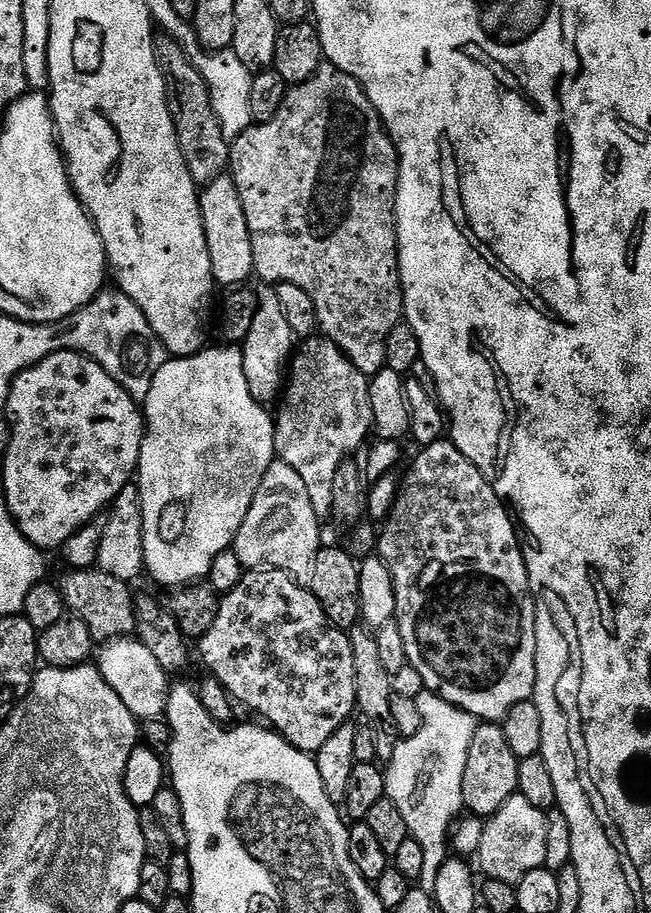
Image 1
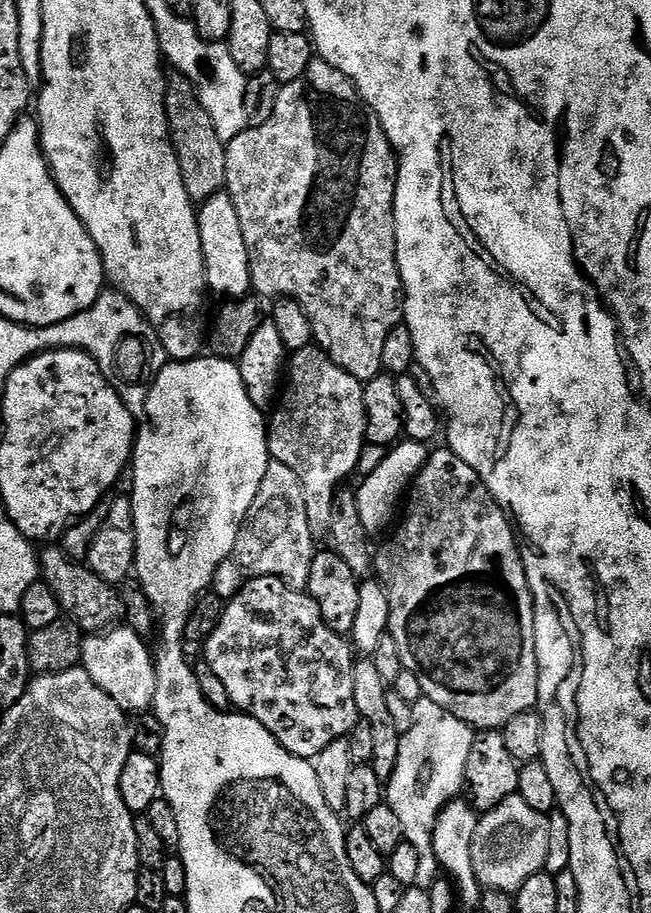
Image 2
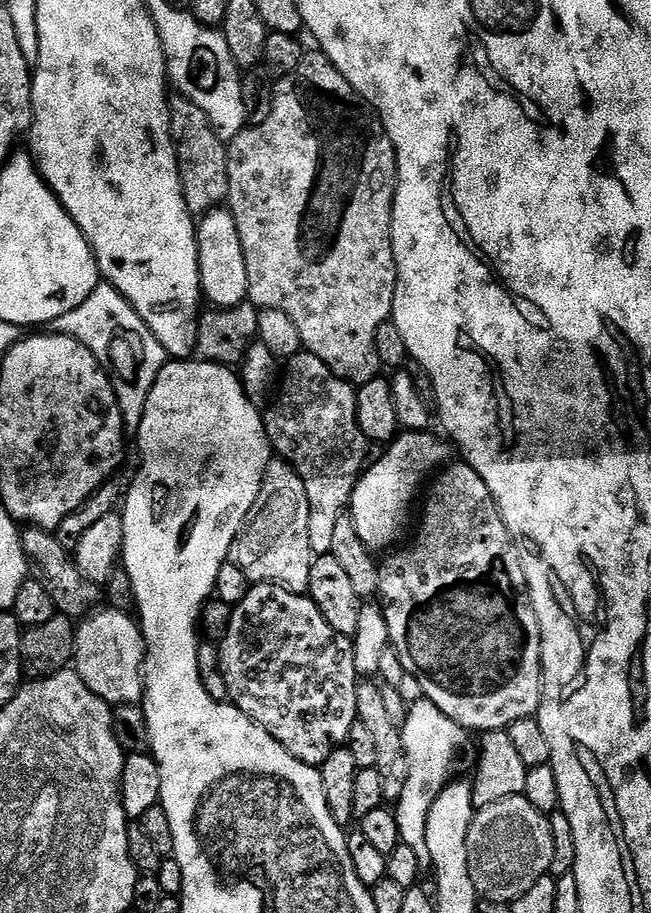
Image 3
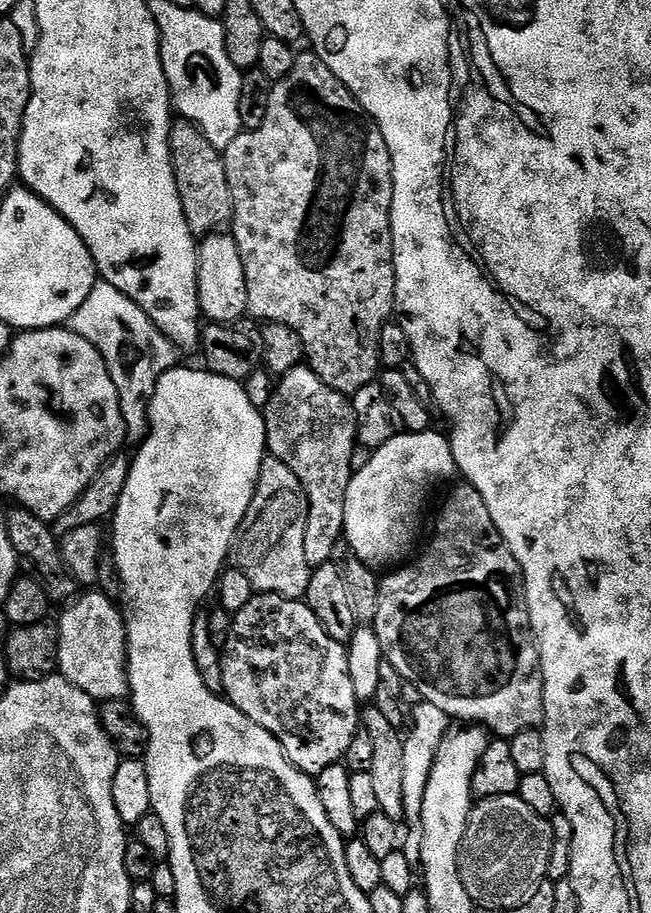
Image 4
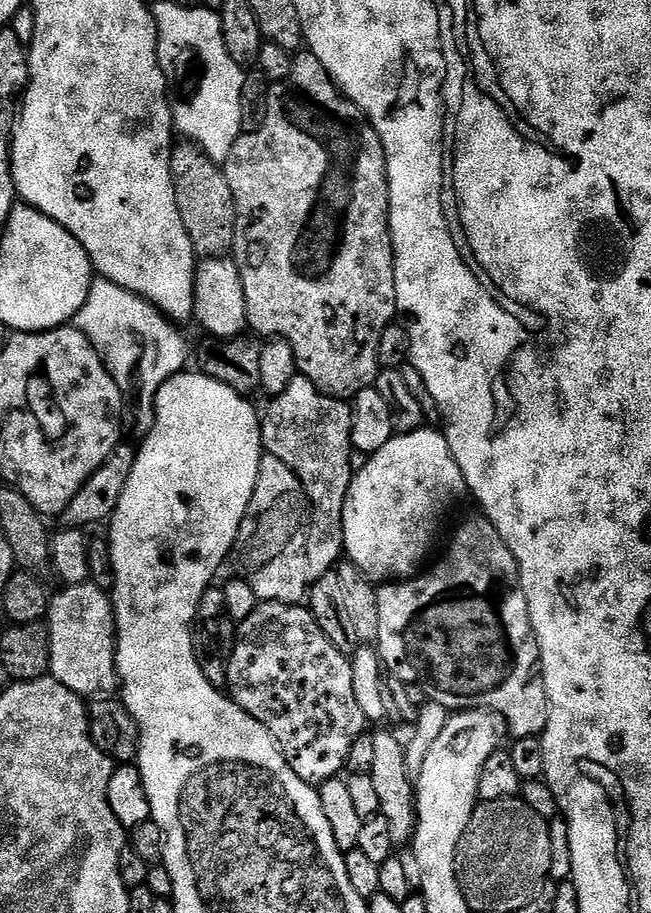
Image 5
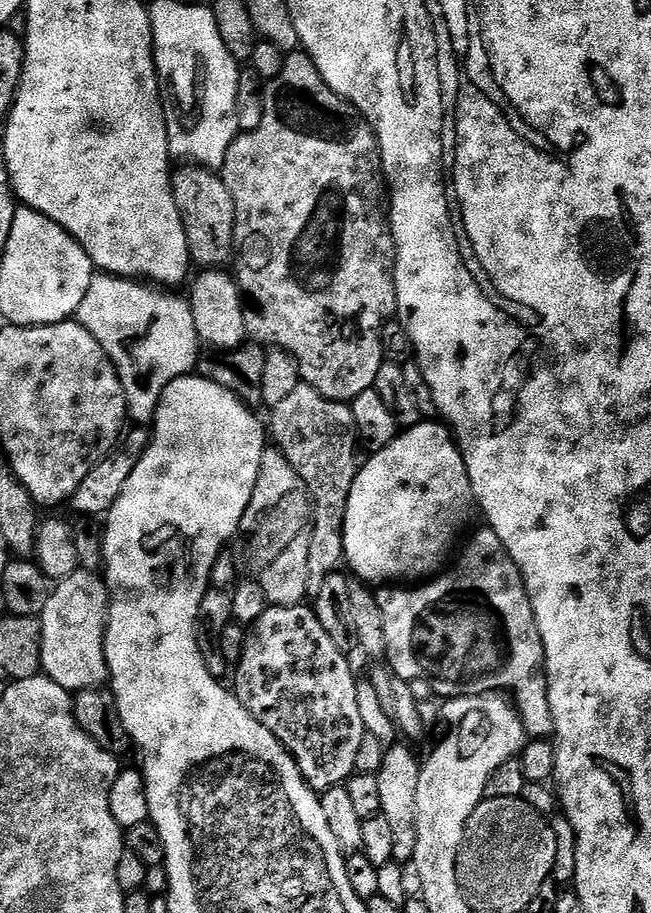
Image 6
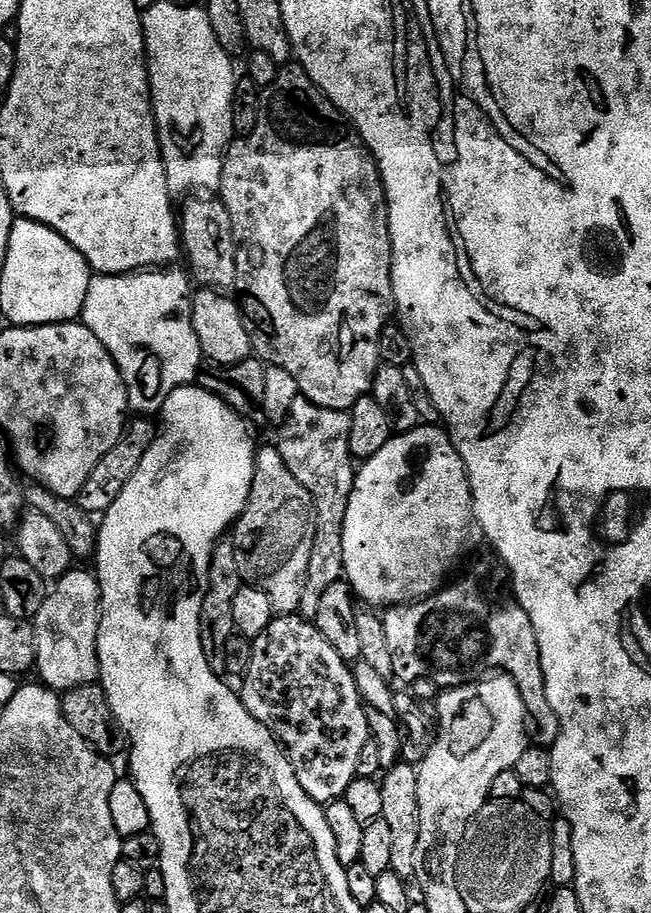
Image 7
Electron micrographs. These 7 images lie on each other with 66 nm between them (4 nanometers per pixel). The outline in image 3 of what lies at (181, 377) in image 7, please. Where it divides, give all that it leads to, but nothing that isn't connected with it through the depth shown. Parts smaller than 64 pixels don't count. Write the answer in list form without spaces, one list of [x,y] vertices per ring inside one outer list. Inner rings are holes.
[[[101,282],[96,289],[70,314],[53,320],[50,325],[53,333],[69,336],[82,346],[86,346],[96,356],[99,364],[112,375],[112,388],[118,398],[118,406],[122,410],[124,427],[128,430],[139,429],[144,411],[146,398],[158,378],[164,365],[169,363],[170,357],[163,346],[154,338],[154,334],[142,322],[142,318],[130,306],[126,297],[107,282]]]

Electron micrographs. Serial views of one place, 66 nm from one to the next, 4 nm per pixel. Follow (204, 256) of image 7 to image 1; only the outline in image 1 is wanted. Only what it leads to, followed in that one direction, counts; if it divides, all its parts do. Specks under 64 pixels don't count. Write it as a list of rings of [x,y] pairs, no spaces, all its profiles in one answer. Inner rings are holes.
[[[171,38],[157,39],[156,61],[168,87],[168,109],[174,122],[176,141],[186,162],[186,170],[190,170],[190,178],[197,186],[203,186],[223,175],[229,167],[230,142],[222,134],[222,126],[212,109],[210,90],[202,74],[198,74],[183,48]]]

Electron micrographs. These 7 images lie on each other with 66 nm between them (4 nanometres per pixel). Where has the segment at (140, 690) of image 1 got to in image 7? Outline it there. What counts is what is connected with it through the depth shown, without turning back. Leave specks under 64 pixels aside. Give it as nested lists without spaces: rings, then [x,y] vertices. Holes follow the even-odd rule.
[[[91,571],[67,572],[51,585],[42,610],[34,621],[36,630],[36,666],[39,679],[57,694],[83,684],[95,684],[100,678],[98,630],[100,629],[100,583]]]

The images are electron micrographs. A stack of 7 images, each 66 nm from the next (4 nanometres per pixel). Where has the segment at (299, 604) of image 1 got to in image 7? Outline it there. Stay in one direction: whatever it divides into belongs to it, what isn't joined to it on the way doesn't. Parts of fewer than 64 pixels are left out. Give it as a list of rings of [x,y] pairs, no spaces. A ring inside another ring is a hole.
[[[300,614],[290,616],[276,616],[266,626],[266,630],[262,630],[252,641],[252,657],[250,658],[249,668],[244,672],[242,683],[244,685],[238,688],[240,701],[246,706],[246,710],[258,723],[266,726],[268,731],[276,737],[277,741],[282,745],[288,761],[292,763],[292,769],[296,771],[298,782],[302,786],[302,790],[306,790],[306,794],[312,801],[321,806],[333,804],[335,800],[342,800],[347,793],[347,788],[352,780],[357,777],[358,757],[362,753],[362,748],[370,739],[368,731],[368,713],[365,705],[362,703],[359,686],[356,685],[353,676],[353,669],[350,667],[349,661],[343,660],[338,654],[338,650],[334,650],[334,646],[330,646],[330,642],[326,642],[324,635],[316,629],[315,623],[311,619],[305,618]]]

